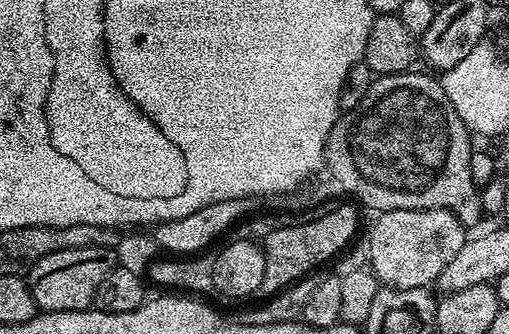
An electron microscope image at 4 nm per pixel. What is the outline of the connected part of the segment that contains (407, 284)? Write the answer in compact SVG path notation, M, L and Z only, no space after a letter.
M389 209L382 210L378 217L380 219L369 235L369 265L372 273L388 288L419 289L436 282L444 267L461 251L467 238L466 226L450 209Z

